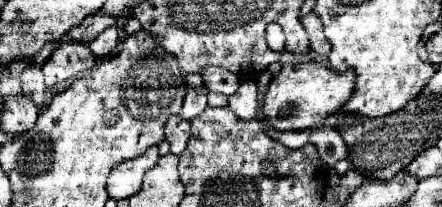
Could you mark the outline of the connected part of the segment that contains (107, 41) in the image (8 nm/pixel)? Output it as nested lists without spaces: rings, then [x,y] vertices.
[[[110,28],[104,30],[102,34],[98,34],[92,42],[90,42],[90,50],[96,58],[106,58],[106,56],[116,56],[120,48],[120,36],[118,36],[118,28]]]

